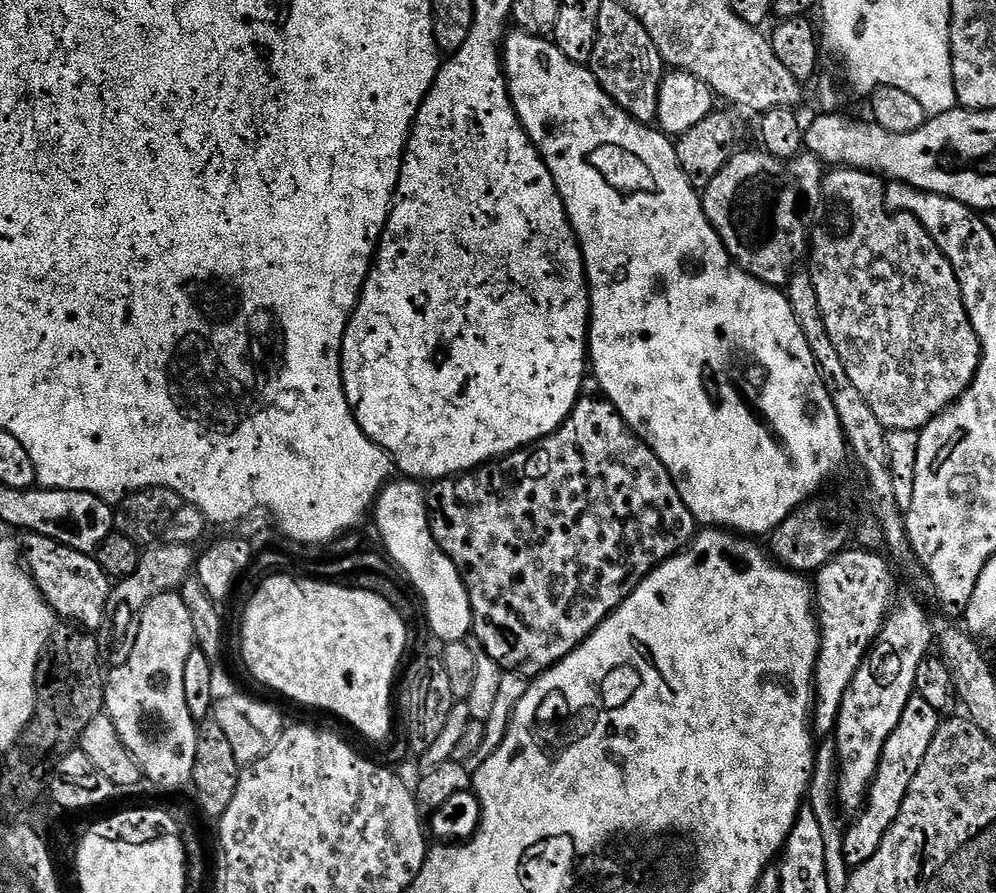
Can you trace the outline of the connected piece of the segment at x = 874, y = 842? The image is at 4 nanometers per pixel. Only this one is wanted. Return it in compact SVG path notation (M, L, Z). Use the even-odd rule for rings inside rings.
M913 694L910 702L906 702L906 710L902 710L902 718L898 718L894 734L886 738L876 777L868 791L868 802L855 817L856 825L844 832L844 861L848 863L849 869L854 870L874 858L882 838L890 830L894 818L898 818L898 810L902 810L910 782L914 782L914 774L918 774L918 766L922 766L922 758L926 758L926 750L930 750L930 742L934 742L934 734L941 723L940 713L934 710L934 706L928 705L926 698Z

